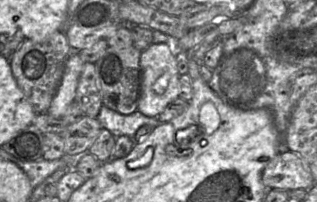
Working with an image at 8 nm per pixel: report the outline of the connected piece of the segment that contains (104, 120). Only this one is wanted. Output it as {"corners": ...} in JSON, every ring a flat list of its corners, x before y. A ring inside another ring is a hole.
{"corners":[[104,105,101,107,96,119,98,119,102,128,110,131,116,138,119,136,134,138,140,127,157,127,161,124,157,117,147,117,139,111,130,115,123,115]]}

